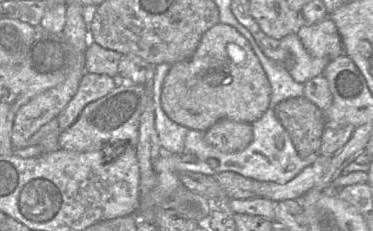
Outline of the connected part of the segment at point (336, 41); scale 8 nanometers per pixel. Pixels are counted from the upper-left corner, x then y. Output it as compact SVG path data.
M329 16L314 24L305 23L296 35L313 57L327 58L333 61L344 55L342 38L336 24Z

